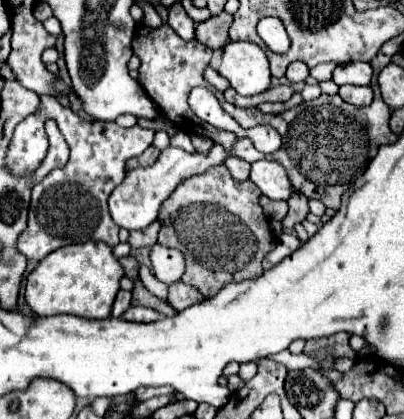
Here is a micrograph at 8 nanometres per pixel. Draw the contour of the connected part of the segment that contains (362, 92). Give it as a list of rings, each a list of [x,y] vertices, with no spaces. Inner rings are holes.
[[[341,86],[339,96],[353,106],[369,106],[373,102],[371,86]]]

